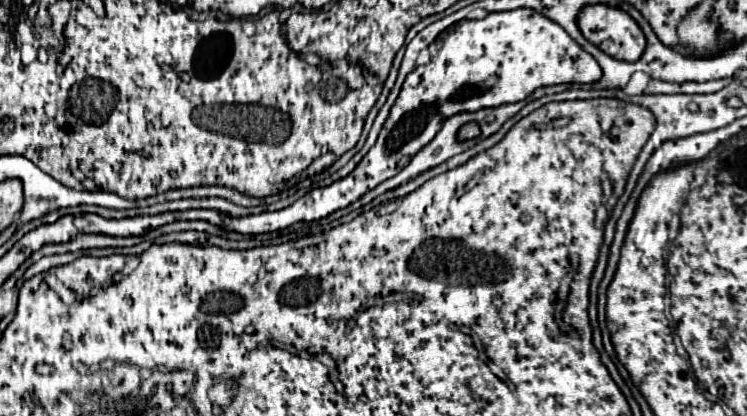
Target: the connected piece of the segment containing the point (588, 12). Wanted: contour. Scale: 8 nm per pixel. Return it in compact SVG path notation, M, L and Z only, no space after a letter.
M602 3L584 5L578 13L578 27L590 43L600 47L604 53L608 53L614 59L636 61L644 53L646 37L644 37L642 29L638 27L638 23L626 11L622 11L618 7L610 7L610 5L602 5Z

